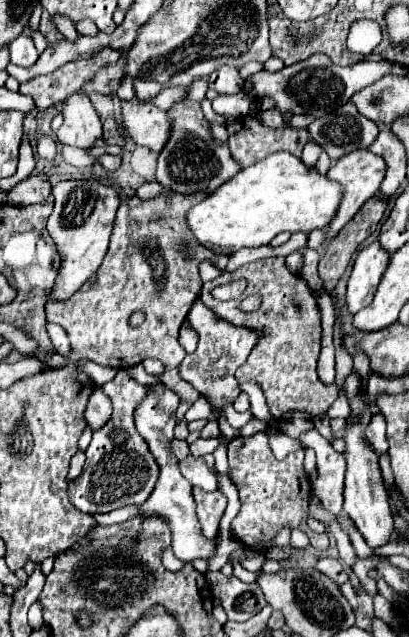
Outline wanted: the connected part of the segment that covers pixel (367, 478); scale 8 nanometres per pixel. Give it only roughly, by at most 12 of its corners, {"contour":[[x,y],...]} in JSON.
{"contour":[[369,407],[345,425],[345,513],[369,547],[393,537],[379,457],[363,443]]}

